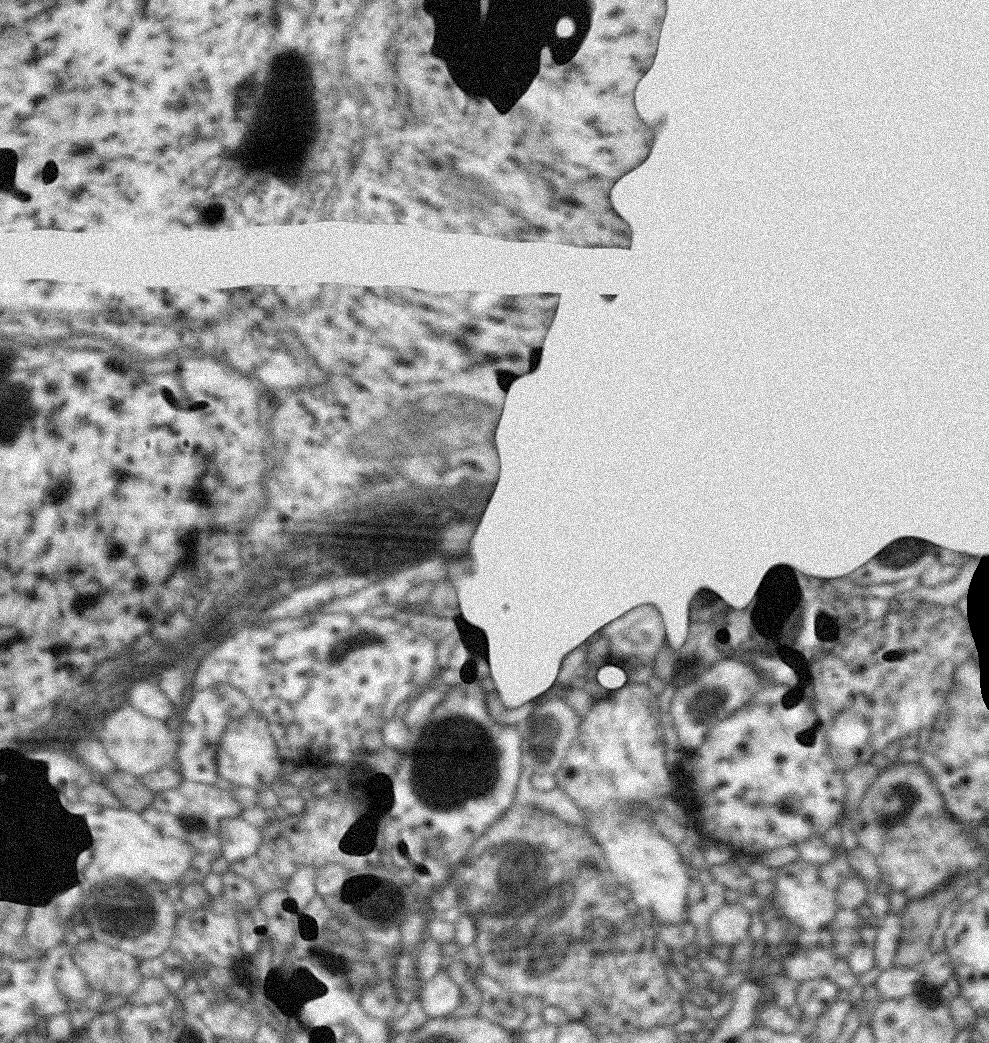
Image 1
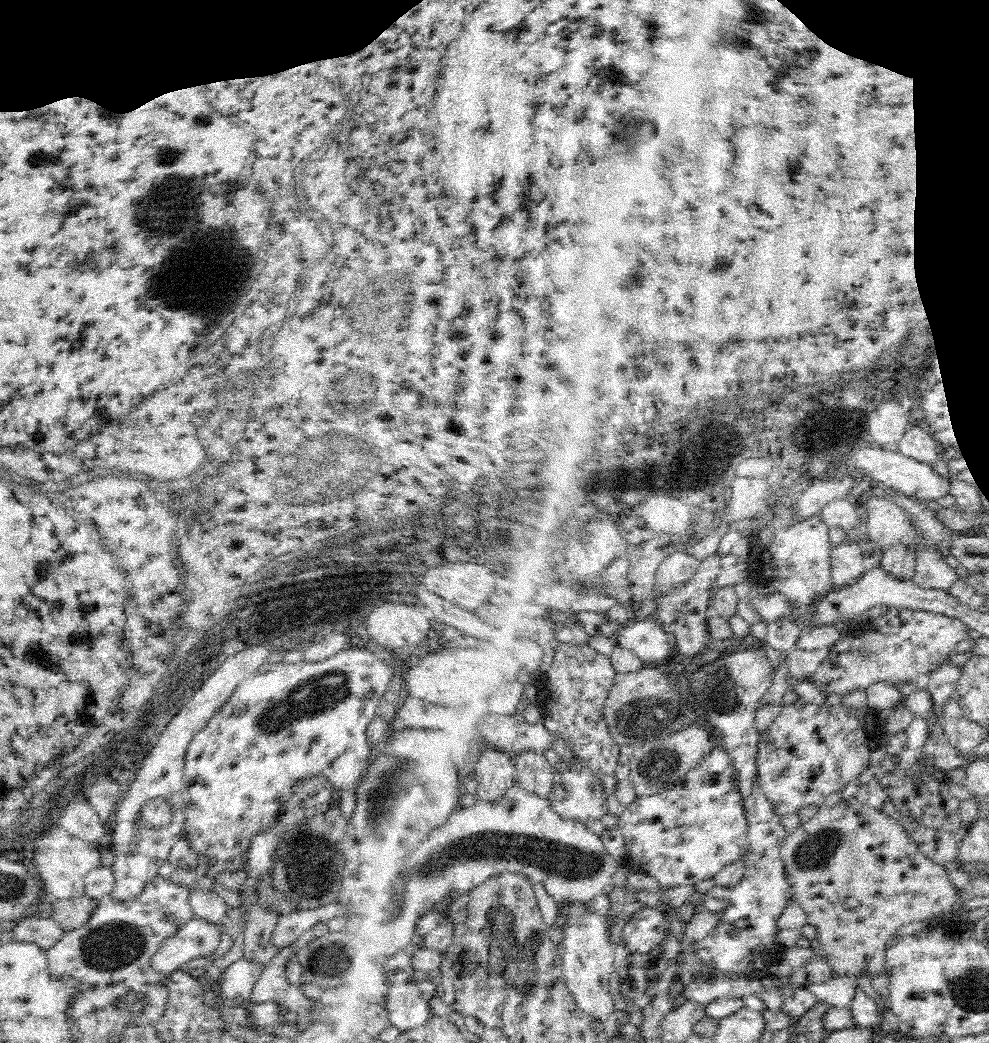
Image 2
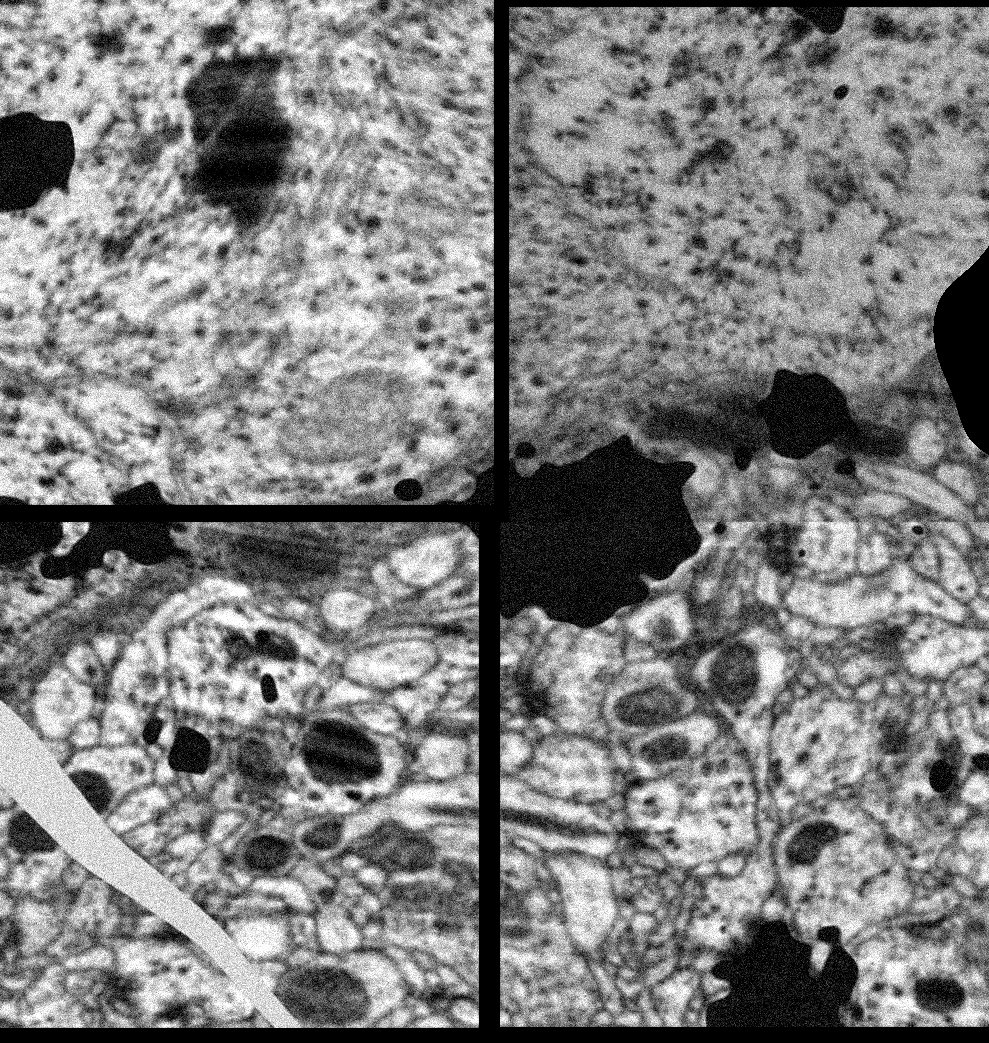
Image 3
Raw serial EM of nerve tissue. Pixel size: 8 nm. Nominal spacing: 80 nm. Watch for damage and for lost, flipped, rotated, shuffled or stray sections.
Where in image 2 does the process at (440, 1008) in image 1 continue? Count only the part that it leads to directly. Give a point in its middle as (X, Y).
(406, 1011)

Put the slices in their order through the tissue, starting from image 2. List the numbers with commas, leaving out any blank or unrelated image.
2, 3, 1

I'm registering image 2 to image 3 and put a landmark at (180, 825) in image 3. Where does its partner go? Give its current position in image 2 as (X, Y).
(230, 955)

